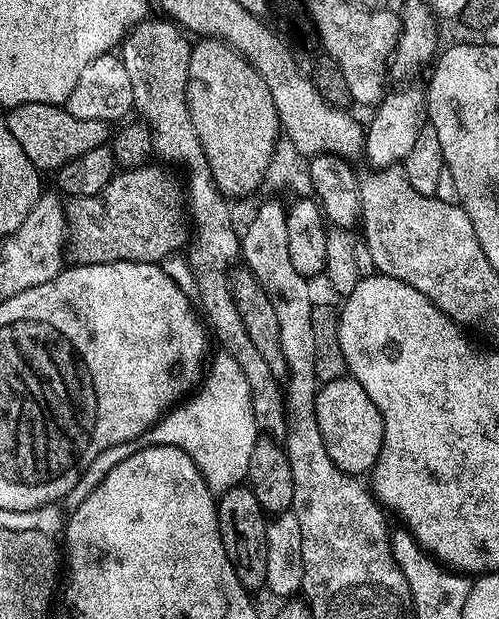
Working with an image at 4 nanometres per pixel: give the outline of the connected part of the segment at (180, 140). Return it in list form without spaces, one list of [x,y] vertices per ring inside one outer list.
[[[143,18],[138,21],[126,34],[122,37],[120,41],[120,55],[122,61],[124,62],[124,70],[128,70],[128,78],[132,78],[132,86],[134,87],[134,103],[136,105],[137,111],[139,112],[141,119],[146,121],[146,125],[150,127],[150,133],[154,139],[154,151],[160,157],[164,156],[168,160],[180,160],[190,167],[190,188],[188,184],[188,210],[192,215],[192,220],[198,223],[198,252],[189,253],[188,259],[190,261],[190,269],[194,275],[194,287],[196,289],[196,297],[202,303],[202,308],[206,311],[205,323],[208,325],[210,323],[210,328],[214,331],[214,336],[218,339],[218,348],[221,351],[226,352],[232,358],[236,358],[237,364],[240,366],[240,370],[244,370],[244,378],[248,378],[248,386],[250,387],[250,397],[252,398],[252,414],[254,415],[254,421],[258,427],[259,433],[265,434],[267,437],[273,438],[275,441],[282,442],[286,439],[286,402],[284,399],[284,388],[283,385],[274,377],[272,370],[268,367],[268,362],[264,362],[263,356],[256,350],[256,346],[252,342],[252,338],[248,335],[248,329],[244,326],[244,322],[240,319],[240,310],[236,310],[236,302],[234,301],[234,289],[232,287],[232,269],[235,267],[236,261],[240,256],[240,236],[236,231],[233,232],[230,229],[230,208],[226,203],[228,203],[227,197],[218,189],[218,184],[212,178],[212,170],[208,165],[206,165],[206,155],[204,150],[200,146],[200,138],[196,134],[196,126],[192,126],[192,118],[190,117],[190,111],[188,110],[188,102],[186,101],[186,83],[188,82],[188,58],[190,57],[190,50],[192,47],[191,41],[186,41],[188,39],[187,33],[183,29],[179,28],[177,24],[171,22],[169,19],[161,18],[162,20],[149,20],[149,18]]]

